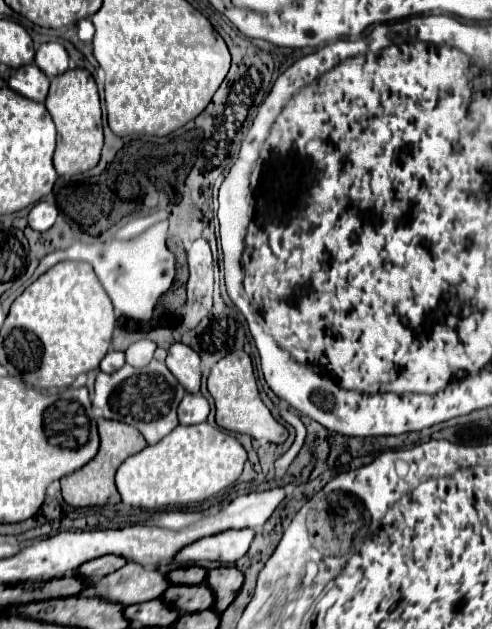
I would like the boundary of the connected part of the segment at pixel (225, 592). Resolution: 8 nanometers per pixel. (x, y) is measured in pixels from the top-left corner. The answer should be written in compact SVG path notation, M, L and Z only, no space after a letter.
M216 568L208 572L206 578L206 586L210 586L212 594L216 594L216 602L214 602L214 610L222 612L236 596L236 592L242 586L242 572L238 568Z

